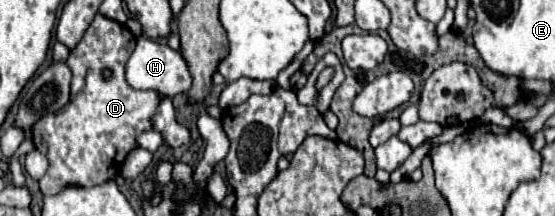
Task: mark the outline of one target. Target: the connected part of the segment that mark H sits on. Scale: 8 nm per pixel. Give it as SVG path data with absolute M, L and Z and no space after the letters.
M144 35L138 37L136 49L134 49L132 57L128 59L126 79L134 89L152 89L162 97L174 97L180 93L188 93L188 89L192 85L192 75L188 71L184 57L178 51L172 51L166 43L152 41Z

